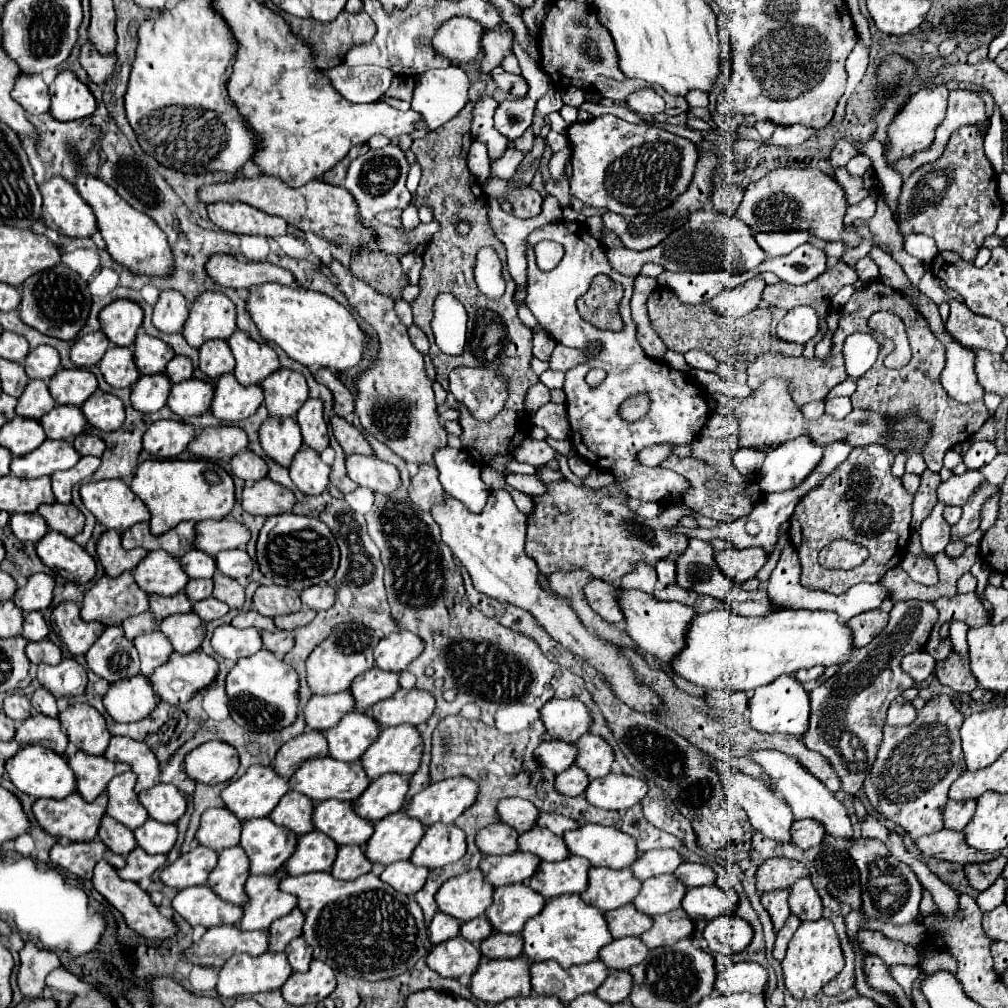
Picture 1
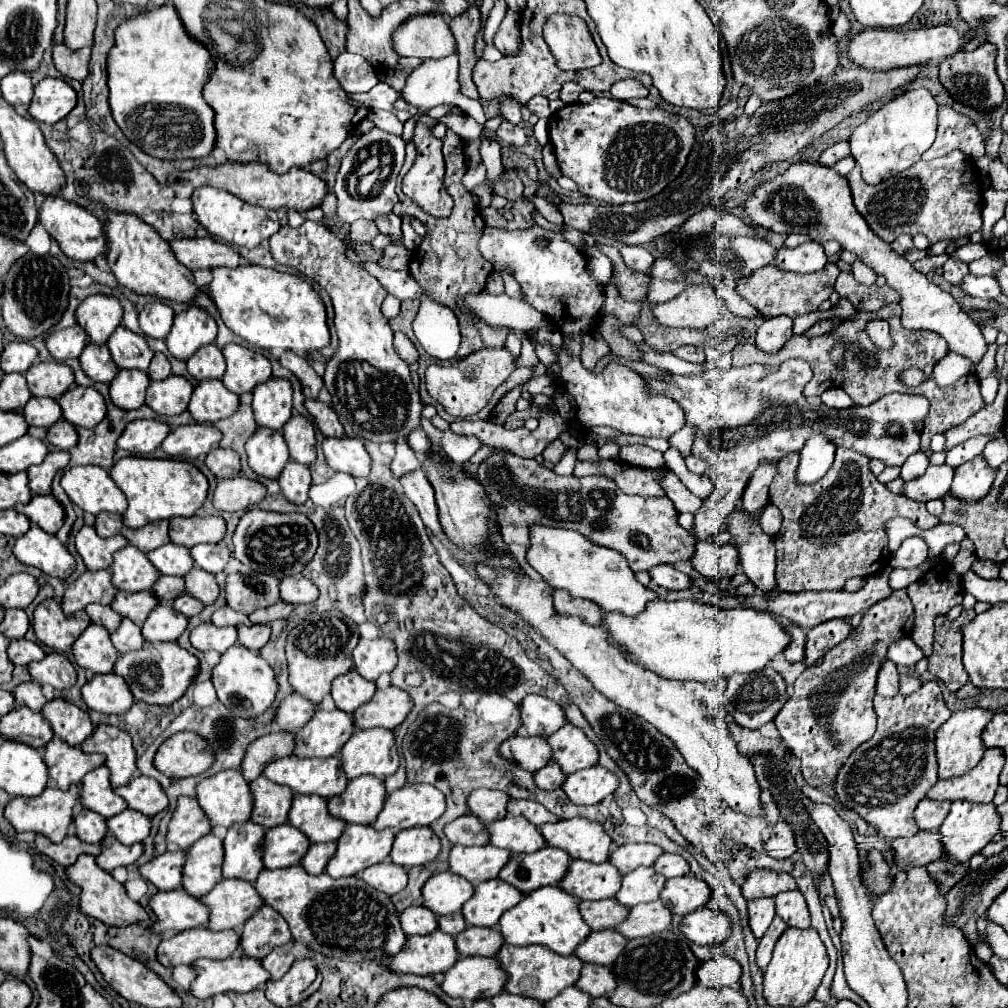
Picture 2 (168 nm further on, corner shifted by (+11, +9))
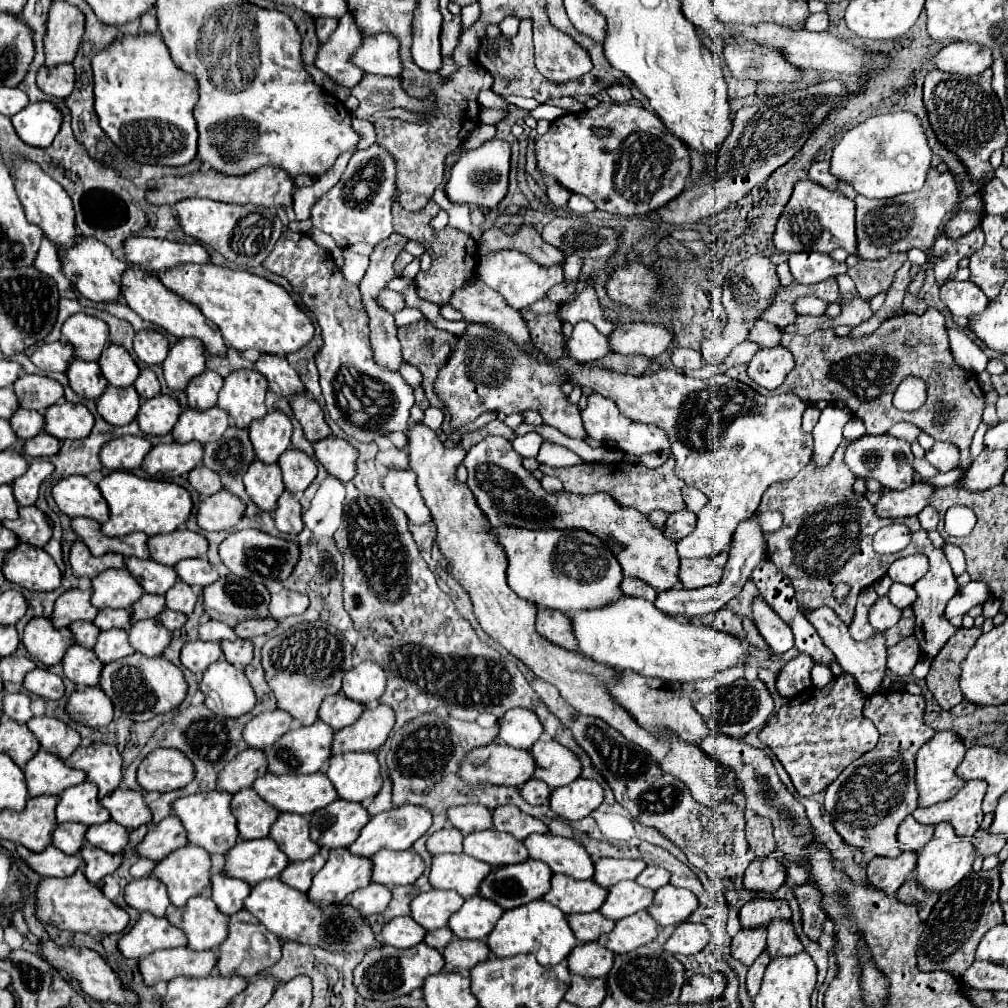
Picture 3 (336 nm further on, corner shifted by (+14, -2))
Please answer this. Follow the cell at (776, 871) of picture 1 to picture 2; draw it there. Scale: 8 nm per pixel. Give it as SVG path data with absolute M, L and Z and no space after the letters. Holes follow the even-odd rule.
M755 870L741 886L741 892L745 900L755 900L763 896L777 896L779 892L787 892L795 888L797 884L789 874L777 874L777 872L773 874L773 872Z

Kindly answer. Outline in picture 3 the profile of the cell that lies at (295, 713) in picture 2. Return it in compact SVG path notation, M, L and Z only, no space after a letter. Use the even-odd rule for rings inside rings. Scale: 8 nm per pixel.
M280 709L260 713L244 727L244 741L256 749L268 749L272 747L272 743L276 743L276 739L280 739L280 735L284 735L292 727L292 721L294 719Z

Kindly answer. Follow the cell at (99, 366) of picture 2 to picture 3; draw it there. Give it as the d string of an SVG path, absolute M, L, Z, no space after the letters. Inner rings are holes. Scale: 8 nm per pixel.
M74 359L70 363L66 375L70 379L70 387L82 399L98 399L108 385L104 375L100 375L100 367L96 361Z

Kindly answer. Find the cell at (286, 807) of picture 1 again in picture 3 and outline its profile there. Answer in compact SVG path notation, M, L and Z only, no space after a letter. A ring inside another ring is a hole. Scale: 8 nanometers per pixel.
M254 789L234 793L232 811L236 815L242 839L268 837L274 819L280 815L280 811L276 811L276 807L268 807Z

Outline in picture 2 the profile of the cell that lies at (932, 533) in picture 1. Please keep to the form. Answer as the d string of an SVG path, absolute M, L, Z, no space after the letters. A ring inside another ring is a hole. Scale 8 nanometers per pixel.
M913 536L913 538L905 540L905 542L899 546L897 552L891 554L889 564L891 564L893 568L915 568L915 566L919 566L919 564L925 562L927 550L929 550L929 548L927 548L925 540L919 538L919 536Z

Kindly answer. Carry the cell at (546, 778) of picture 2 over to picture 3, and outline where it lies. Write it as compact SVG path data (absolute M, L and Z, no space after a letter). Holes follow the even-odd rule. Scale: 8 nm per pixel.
M530 779L522 785L522 797L530 803L530 805L546 805L550 799L550 789L546 783L540 783L536 779Z

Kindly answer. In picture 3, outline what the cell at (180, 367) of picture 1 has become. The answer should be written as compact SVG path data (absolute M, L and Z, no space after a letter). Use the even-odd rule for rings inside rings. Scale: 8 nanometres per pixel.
M152 369L140 371L134 387L136 387L136 391L138 391L138 395L140 395L142 399L152 399L154 395L160 393L160 383L158 383L158 377L154 375Z

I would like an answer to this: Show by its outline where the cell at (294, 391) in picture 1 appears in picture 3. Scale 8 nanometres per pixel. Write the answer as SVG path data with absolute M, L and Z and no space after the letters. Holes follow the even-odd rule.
M270 409L264 419L258 419L248 427L254 453L264 463L278 461L280 453L290 447L292 423L280 409Z

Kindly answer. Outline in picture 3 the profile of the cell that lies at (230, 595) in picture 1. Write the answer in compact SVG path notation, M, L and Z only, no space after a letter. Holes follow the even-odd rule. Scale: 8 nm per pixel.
M178 581L168 593L166 593L166 607L180 611L184 615L192 615L194 607L198 603L198 595L192 591L188 583Z

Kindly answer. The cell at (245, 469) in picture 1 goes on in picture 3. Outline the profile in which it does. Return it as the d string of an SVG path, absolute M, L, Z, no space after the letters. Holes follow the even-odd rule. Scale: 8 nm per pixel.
M198 465L194 471L190 471L188 481L190 481L192 487L194 487L198 493L202 493L202 495L214 495L214 493L222 491L220 477L218 477L212 469L208 469L208 467L204 467L204 465Z

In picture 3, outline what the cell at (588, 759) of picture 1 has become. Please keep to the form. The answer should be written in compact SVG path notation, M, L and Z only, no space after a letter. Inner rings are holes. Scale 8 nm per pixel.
M538 739L530 753L536 761L534 779L548 783L552 789L572 783L582 773L580 757L562 743L556 743L556 739Z

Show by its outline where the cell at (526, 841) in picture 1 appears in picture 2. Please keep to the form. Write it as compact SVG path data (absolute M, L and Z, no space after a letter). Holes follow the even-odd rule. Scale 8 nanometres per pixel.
M505 816L485 826L489 834L489 844L509 850L511 854L535 852L545 846L543 836L537 826L523 820L523 816Z

